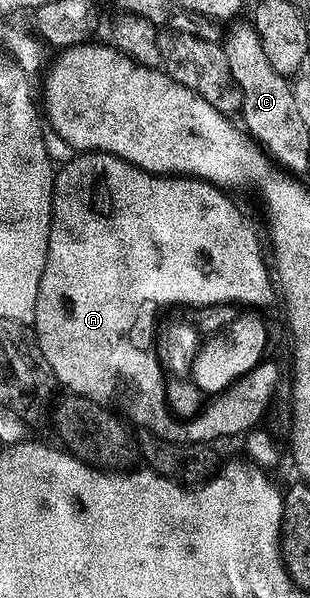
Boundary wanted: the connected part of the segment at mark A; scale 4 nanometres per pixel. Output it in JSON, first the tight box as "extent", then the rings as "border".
{"extent":[32,152,280,444],"border":[[[82,152],[57,167],[54,175],[54,220],[50,224],[50,239],[48,240],[48,256],[44,264],[44,272],[40,276],[40,292],[36,296],[36,312],[32,319],[34,337],[44,352],[44,360],[52,368],[57,383],[67,386],[71,395],[79,398],[87,398],[96,404],[107,407],[117,412],[123,419],[129,420],[135,427],[143,426],[141,429],[148,434],[155,434],[166,442],[179,444],[210,444],[217,438],[230,438],[233,434],[239,436],[255,429],[265,419],[266,410],[274,396],[280,367],[269,360],[251,368],[242,378],[236,379],[222,393],[213,395],[202,406],[201,410],[191,419],[182,421],[171,413],[166,404],[166,381],[164,367],[158,360],[158,347],[156,345],[156,326],[146,322],[146,302],[154,306],[190,306],[197,308],[201,306],[215,306],[220,302],[243,302],[243,307],[260,308],[266,306],[276,298],[276,282],[272,277],[272,270],[266,267],[262,259],[262,246],[254,235],[248,219],[242,215],[242,210],[233,202],[227,191],[214,186],[210,182],[201,182],[198,178],[183,178],[181,176],[163,176],[161,174],[149,174],[132,164],[128,164],[123,158],[117,158],[111,154],[100,154],[97,152]]]}

